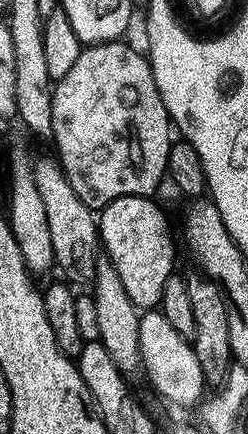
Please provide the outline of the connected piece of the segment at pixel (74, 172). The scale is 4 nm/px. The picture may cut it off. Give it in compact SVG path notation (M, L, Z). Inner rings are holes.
M117 39L110 40L104 44L86 45L80 51L77 62L73 62L73 67L69 69L69 74L65 74L65 78L54 81L51 94L53 98L53 126L51 127L50 139L55 140L56 153L54 152L54 155L57 157L59 165L63 168L63 173L69 178L69 186L73 186L73 194L77 194L77 198L81 198L81 202L85 202L85 206L89 206L92 210L102 210L105 206L109 206L109 202L126 196L154 197L156 195L155 191L159 188L159 183L164 183L167 174L167 163L169 162L169 150L173 143L171 115L167 113L165 102L157 90L157 82L153 78L151 61L140 49L139 53L137 49L130 48L129 45L123 43L127 42Z

